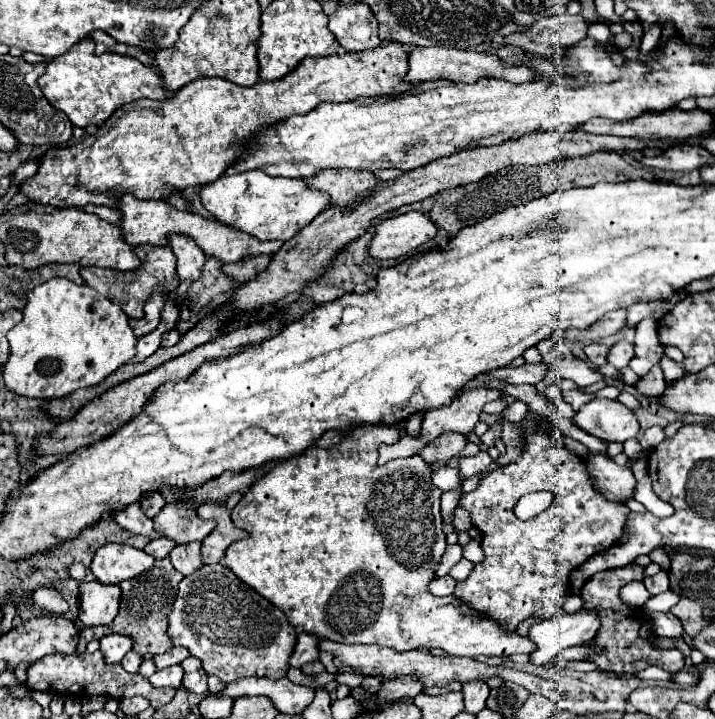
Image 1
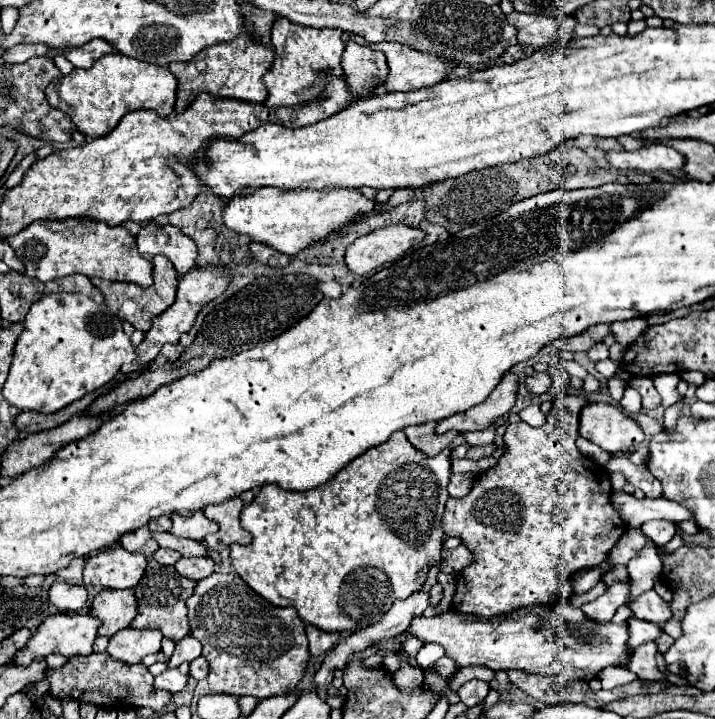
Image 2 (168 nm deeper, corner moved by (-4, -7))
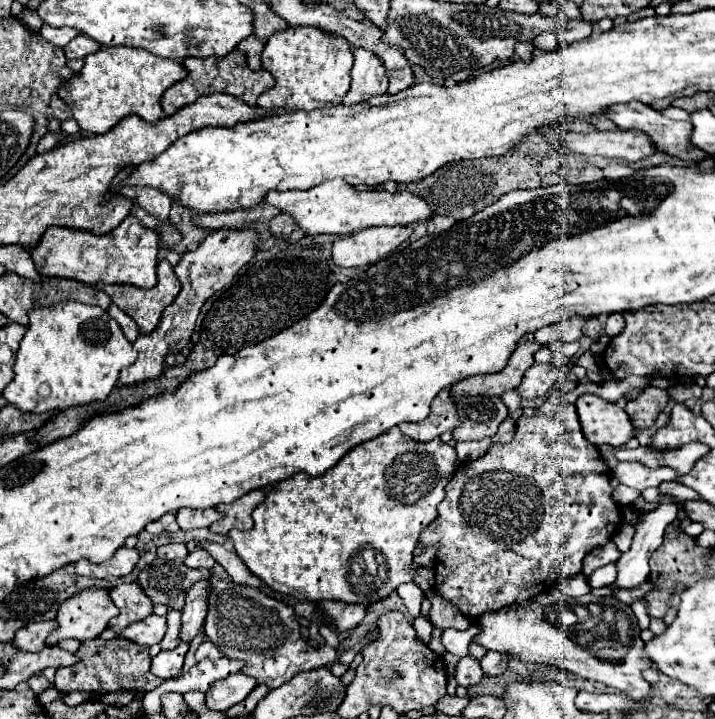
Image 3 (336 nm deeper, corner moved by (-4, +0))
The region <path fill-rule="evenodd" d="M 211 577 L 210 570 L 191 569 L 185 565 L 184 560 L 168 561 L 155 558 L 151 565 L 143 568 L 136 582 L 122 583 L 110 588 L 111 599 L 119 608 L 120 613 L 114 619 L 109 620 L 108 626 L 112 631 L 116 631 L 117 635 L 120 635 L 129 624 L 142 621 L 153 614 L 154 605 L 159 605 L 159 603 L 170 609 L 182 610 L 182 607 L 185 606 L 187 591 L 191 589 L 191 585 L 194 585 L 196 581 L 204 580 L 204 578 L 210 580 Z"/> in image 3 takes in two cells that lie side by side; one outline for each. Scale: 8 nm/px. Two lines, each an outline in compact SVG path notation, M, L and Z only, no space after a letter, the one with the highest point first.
M155 558L151 565L143 568L137 581L153 605L160 603L170 609L182 610L191 585L204 578L210 580L211 577L210 570L191 569L185 565L184 560Z
M138 581L110 588L110 596L120 613L109 620L108 626L112 631L116 631L117 635L120 635L129 624L142 621L153 614L154 605Z

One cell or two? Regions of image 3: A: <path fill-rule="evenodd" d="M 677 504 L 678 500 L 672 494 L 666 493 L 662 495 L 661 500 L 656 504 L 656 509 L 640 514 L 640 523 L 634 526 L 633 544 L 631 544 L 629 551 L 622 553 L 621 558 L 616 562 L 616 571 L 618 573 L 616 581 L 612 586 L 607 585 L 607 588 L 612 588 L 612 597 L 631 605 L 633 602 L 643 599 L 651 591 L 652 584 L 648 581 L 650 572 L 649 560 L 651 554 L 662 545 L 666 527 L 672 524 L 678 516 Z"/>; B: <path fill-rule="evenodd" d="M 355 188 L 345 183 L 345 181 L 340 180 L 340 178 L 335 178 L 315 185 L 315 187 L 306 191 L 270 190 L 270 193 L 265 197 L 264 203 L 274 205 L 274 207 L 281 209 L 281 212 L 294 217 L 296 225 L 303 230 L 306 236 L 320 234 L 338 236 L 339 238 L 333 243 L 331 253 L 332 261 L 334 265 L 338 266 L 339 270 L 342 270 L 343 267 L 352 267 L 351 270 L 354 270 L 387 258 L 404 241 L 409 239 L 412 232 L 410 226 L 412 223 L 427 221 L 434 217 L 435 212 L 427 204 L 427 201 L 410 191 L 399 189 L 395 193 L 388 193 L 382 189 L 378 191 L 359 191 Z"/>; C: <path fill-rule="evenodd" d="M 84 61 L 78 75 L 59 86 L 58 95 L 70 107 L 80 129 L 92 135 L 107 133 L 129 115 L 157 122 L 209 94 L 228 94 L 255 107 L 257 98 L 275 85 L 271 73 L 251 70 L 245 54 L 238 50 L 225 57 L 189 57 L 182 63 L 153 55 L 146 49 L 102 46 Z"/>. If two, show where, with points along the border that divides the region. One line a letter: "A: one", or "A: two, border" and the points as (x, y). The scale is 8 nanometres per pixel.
A: two, border (647, 580), (643, 580), (629, 588), (613, 585)
B: two, border (409, 226), (397, 224), (374, 225), (339, 237)
C: two, border (183, 63), (187, 71), (186, 75), (172, 84), (160, 96), (159, 103), (164, 115)

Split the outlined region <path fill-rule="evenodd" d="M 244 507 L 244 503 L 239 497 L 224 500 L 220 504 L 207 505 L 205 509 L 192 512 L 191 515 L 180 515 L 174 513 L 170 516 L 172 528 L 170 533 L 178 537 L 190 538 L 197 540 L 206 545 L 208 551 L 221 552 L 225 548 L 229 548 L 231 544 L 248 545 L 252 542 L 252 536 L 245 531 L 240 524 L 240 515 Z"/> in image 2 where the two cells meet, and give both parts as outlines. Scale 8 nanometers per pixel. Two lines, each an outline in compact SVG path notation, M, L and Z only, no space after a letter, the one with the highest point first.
M239 497L224 500L220 504L207 505L202 511L206 518L217 523L218 532L209 533L203 541L208 551L221 552L231 544L248 545L252 536L240 524L244 503Z
M202 510L192 512L191 515L174 513L170 516L170 521L172 523L171 534L197 540L197 542L203 542L209 533L218 532L217 523L206 518Z

